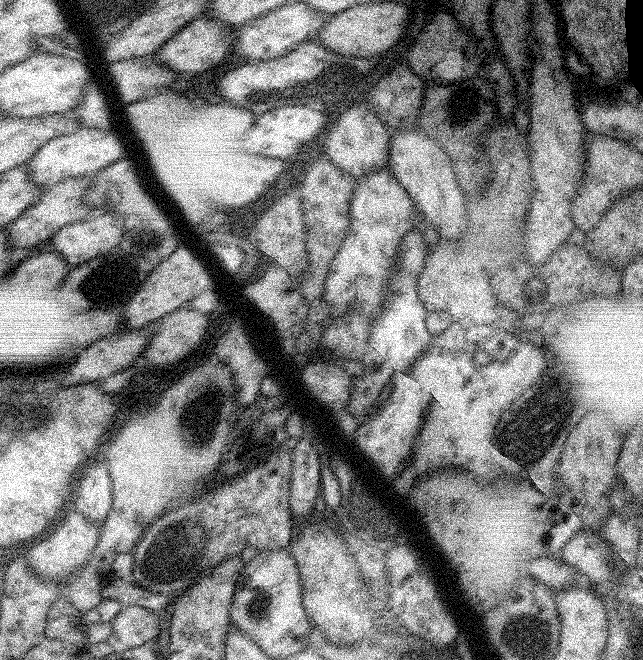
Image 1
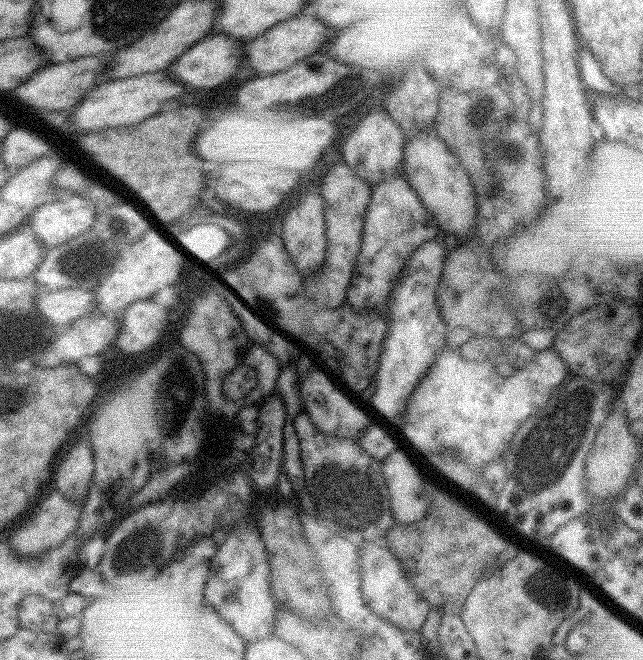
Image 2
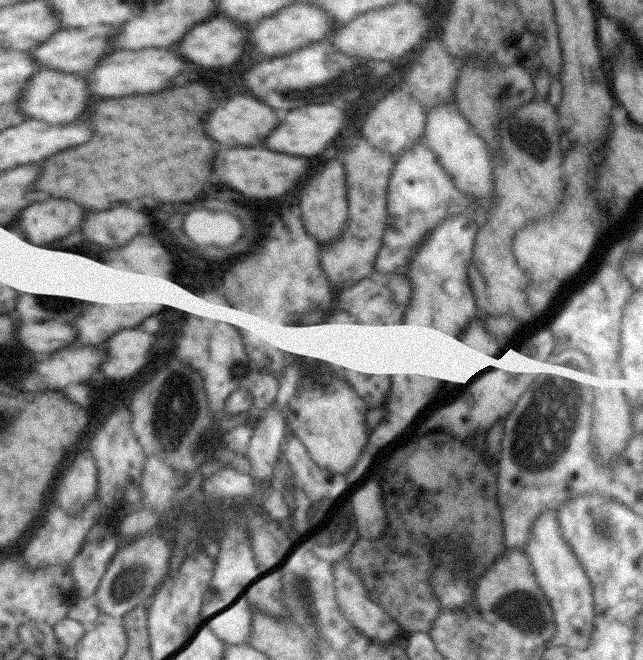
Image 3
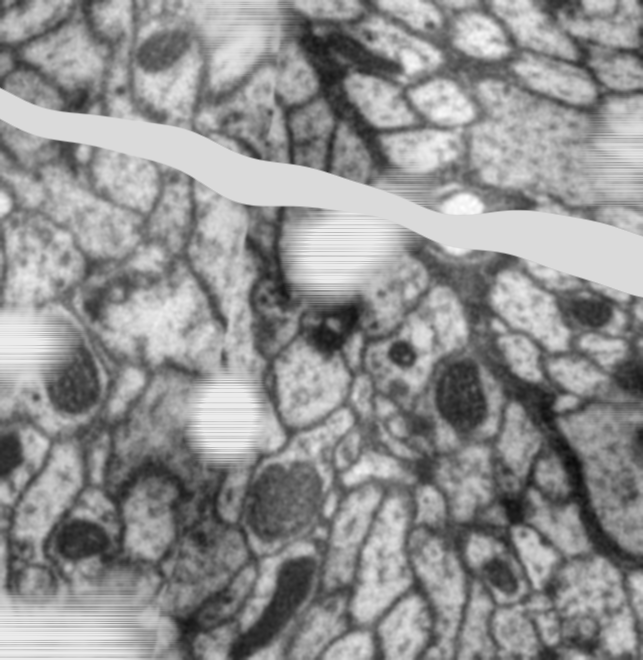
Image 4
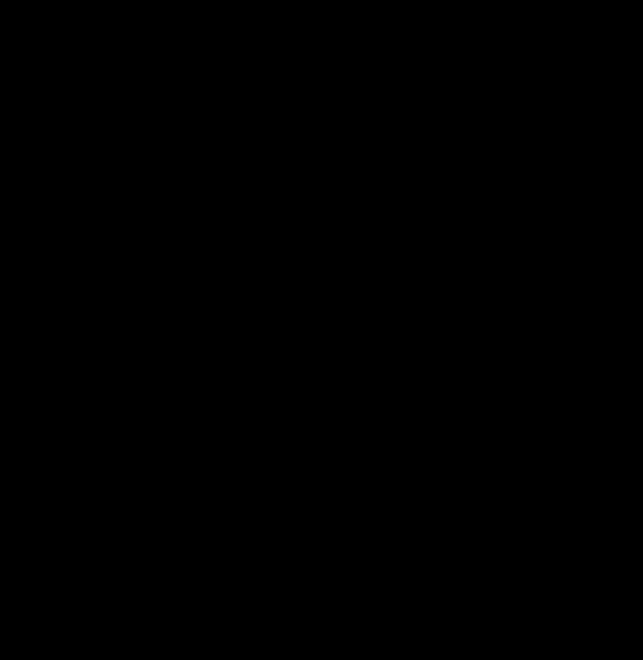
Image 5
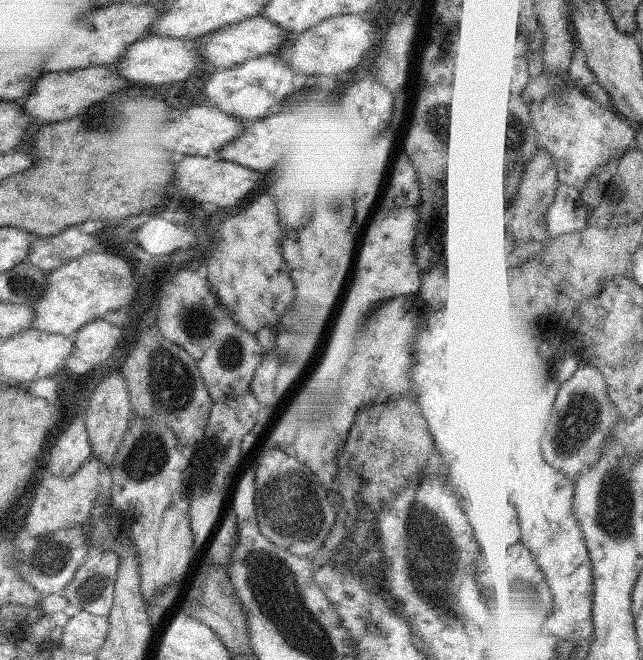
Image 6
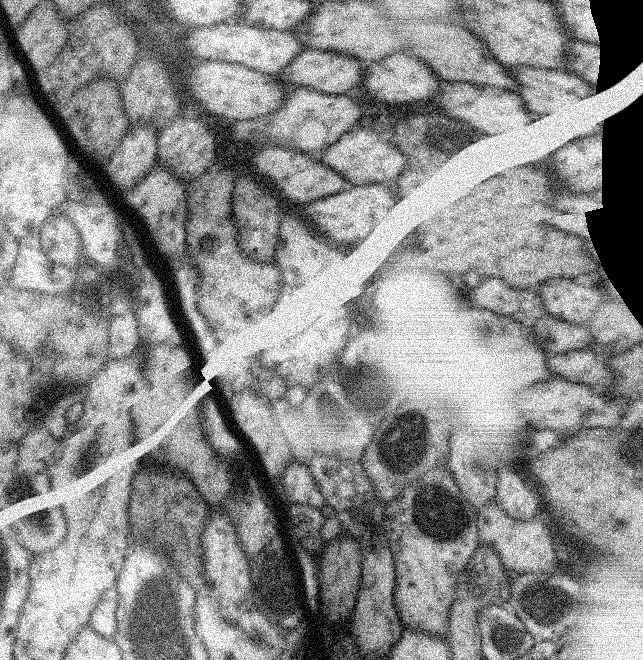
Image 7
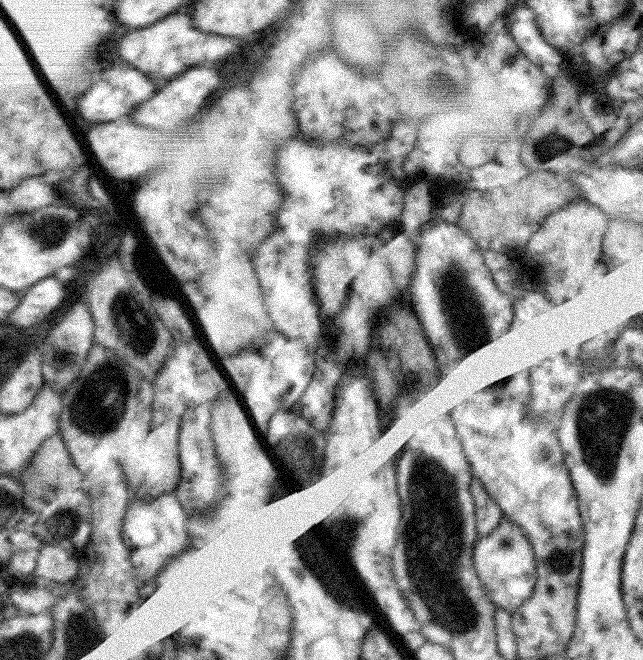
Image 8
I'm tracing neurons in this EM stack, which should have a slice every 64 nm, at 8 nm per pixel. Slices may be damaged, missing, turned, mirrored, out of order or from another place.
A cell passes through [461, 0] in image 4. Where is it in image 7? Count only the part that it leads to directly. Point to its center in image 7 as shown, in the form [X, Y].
[353, 25]

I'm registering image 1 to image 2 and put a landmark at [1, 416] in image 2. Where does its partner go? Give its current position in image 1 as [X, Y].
[14, 434]

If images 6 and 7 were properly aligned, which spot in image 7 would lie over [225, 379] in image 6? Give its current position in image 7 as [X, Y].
[342, 445]

